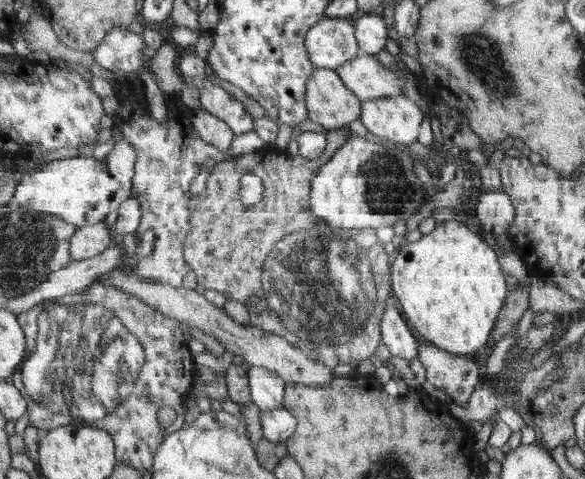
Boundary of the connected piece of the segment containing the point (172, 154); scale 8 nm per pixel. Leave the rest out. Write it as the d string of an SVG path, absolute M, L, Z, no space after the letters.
M126 26L114 28L93 54L99 65L115 75L119 94L113 100L118 110L114 125L119 127L122 138L126 138L138 152L133 190L142 204L140 208L143 215L137 231L140 244L133 257L126 259L126 264L134 274L142 276L148 282L194 290L199 285L198 275L185 258L186 240L193 232L190 218L192 180L200 174L200 168L210 158L216 163L236 160L240 156L263 150L265 142L258 132L252 131L235 135L232 147L228 151L220 151L202 138L192 124L192 116L196 110L190 107L180 108L179 94L170 95L165 100L168 114L164 123L158 122L146 103L144 78L140 76L140 66L147 66L149 74L156 80L151 67L152 54L146 48L144 36L130 32Z

